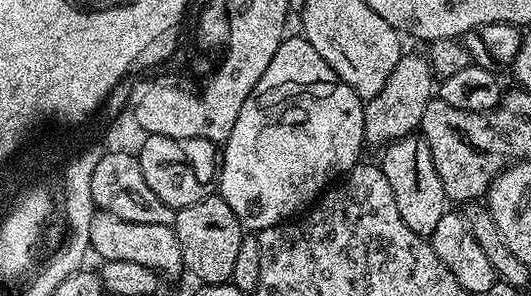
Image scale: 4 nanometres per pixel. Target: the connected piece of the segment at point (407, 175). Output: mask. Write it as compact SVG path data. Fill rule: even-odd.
M418 134L405 136L385 145L383 152L386 153L383 154L382 160L380 159L380 167L384 178L388 178L388 186L392 186L392 194L396 198L396 210L400 210L404 226L428 238L436 230L442 215L448 210L444 186L440 182L440 174L436 174L428 142Z

